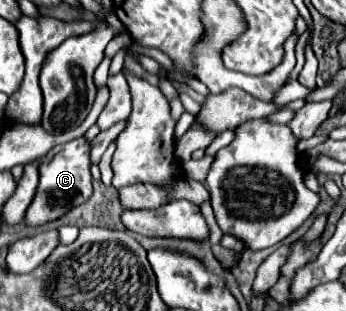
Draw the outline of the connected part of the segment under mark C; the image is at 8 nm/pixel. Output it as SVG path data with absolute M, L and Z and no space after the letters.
M74 138L66 144L54 146L38 166L40 184L38 192L24 216L28 226L42 226L44 222L56 220L66 214L70 208L84 204L92 196L92 176L90 176L90 160L88 160L90 142L86 138Z

